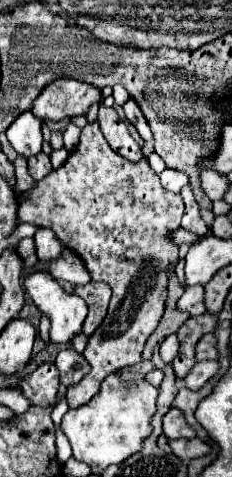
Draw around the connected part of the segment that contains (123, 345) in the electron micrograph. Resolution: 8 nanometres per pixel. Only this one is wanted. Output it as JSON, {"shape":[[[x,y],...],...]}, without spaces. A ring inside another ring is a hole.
{"shape":[[[98,120],[88,122],[82,128],[80,144],[70,152],[68,160],[58,170],[52,170],[46,178],[38,180],[32,190],[20,194],[18,220],[54,230],[58,240],[64,242],[70,250],[74,250],[82,258],[90,276],[94,280],[108,282],[112,288],[108,314],[102,320],[102,324],[94,330],[94,334],[88,338],[84,350],[84,358],[90,362],[92,370],[90,374],[84,376],[80,384],[70,386],[66,392],[70,408],[86,404],[100,390],[100,384],[108,374],[134,366],[142,360],[142,348],[164,314],[166,270],[170,264],[178,262],[178,246],[168,242],[164,234],[180,226],[182,214],[184,214],[182,196],[166,192],[162,188],[158,176],[152,172],[146,158],[132,164],[122,156],[118,156],[106,144],[106,138],[98,128]]]}

